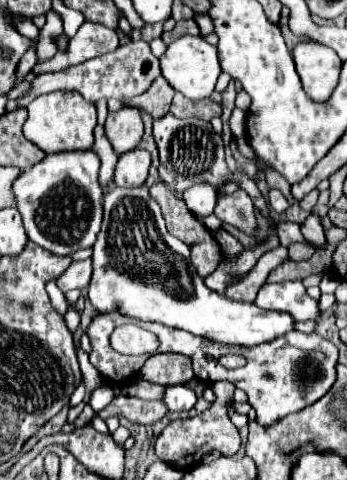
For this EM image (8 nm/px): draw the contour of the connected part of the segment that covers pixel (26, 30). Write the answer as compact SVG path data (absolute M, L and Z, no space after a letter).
M17 19L17 29L19 29L19 33L21 33L23 37L27 37L27 39L31 39L31 41L33 41L31 51L35 53L35 43L37 43L37 27L33 25L33 21L29 21L29 19Z

